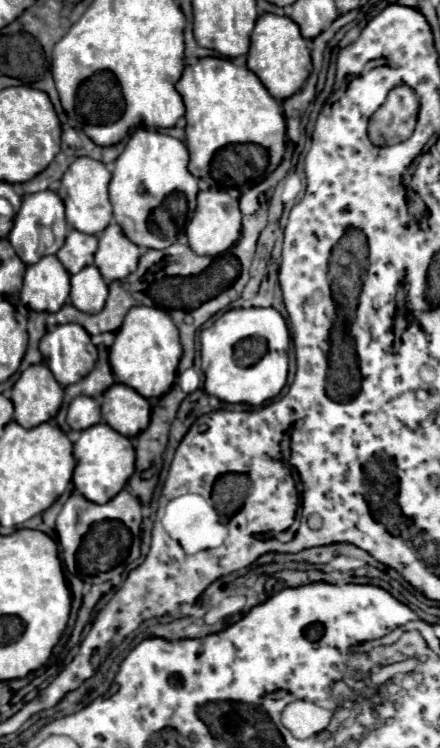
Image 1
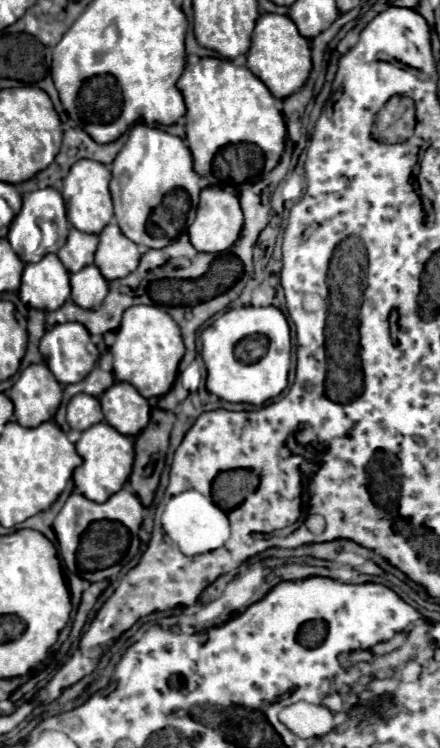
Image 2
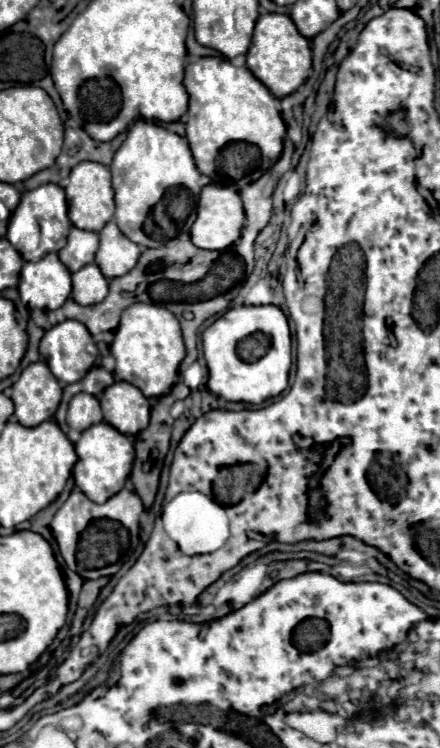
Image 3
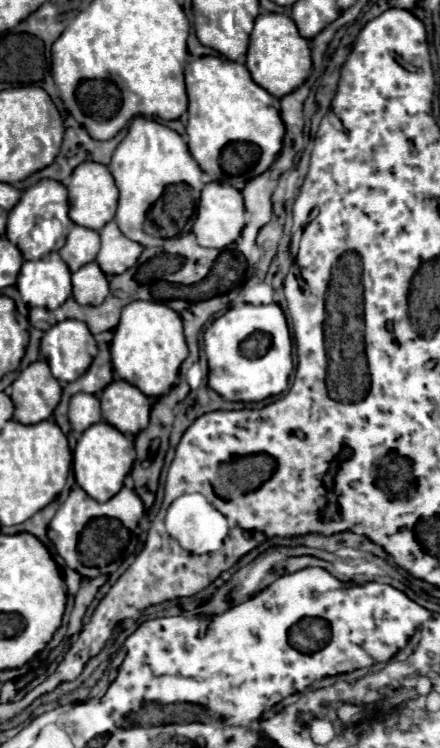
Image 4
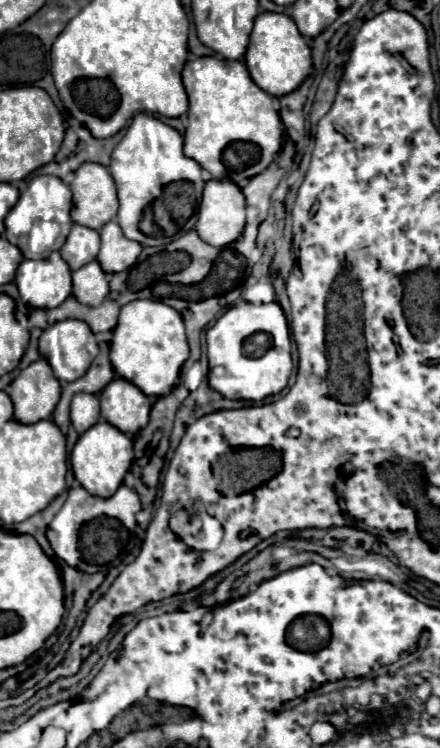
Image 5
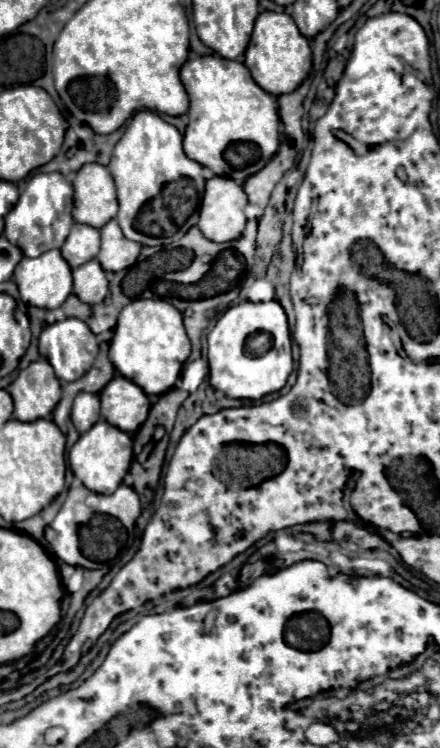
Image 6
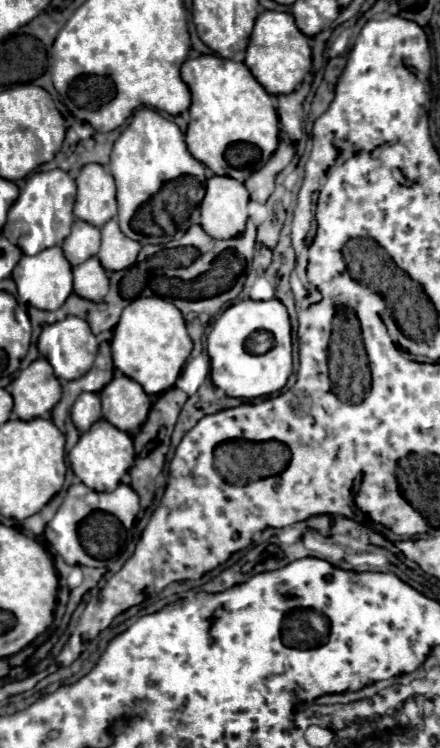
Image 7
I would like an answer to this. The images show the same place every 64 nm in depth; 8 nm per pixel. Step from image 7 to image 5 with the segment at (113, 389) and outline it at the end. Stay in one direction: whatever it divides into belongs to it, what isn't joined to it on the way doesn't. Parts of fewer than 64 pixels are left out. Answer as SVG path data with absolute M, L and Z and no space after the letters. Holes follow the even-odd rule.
M114 378L98 398L102 404L102 418L120 428L120 432L136 434L148 424L150 400L132 382Z

